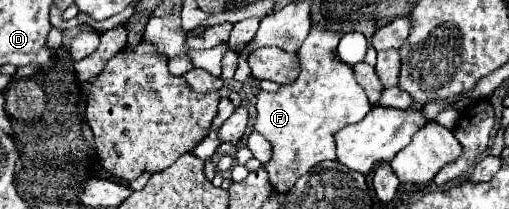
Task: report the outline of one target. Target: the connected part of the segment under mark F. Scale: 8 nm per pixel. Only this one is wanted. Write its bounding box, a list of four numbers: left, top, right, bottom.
[254,24,370,192]

